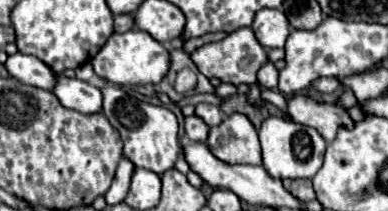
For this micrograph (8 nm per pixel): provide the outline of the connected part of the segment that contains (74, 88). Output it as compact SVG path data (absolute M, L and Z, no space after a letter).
M57 76L57 82L51 90L57 100L65 106L65 108L71 108L71 110L77 110L77 112L83 112L83 114L95 114L95 112L101 112L101 104L103 104L103 96L101 92L79 80L79 78L67 78L67 76Z

